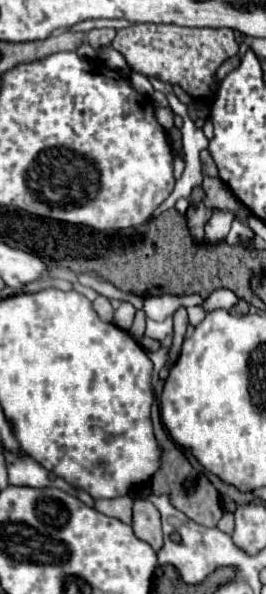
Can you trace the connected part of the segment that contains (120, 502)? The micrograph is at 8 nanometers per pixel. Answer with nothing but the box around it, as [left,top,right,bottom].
[95,495,133,525]

